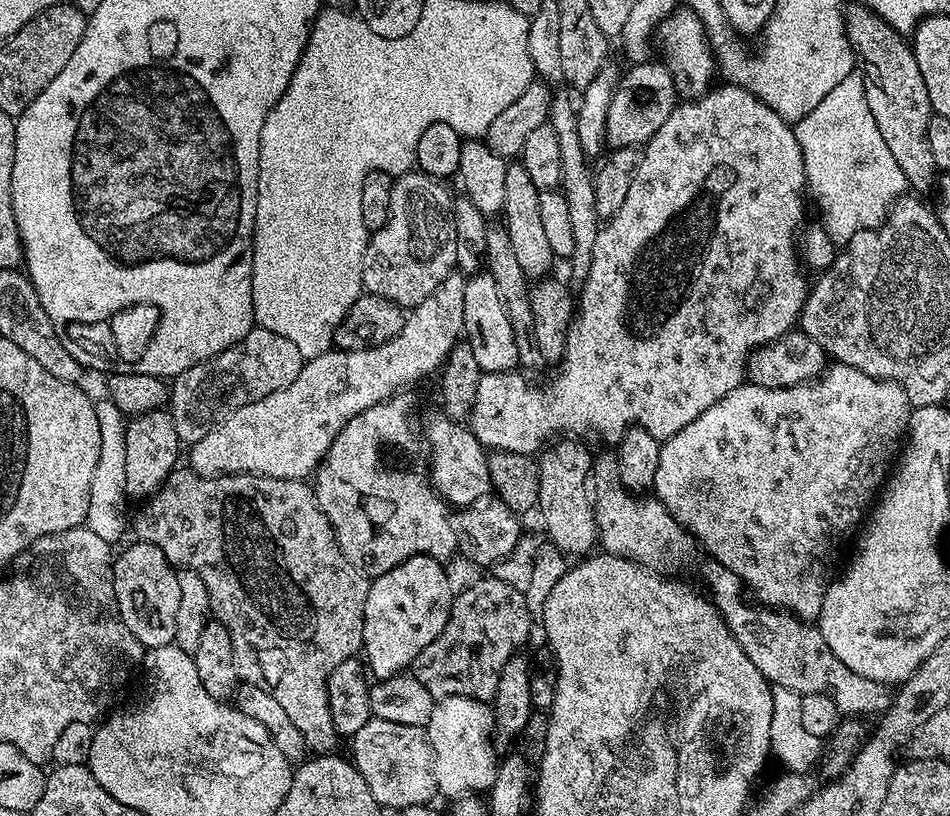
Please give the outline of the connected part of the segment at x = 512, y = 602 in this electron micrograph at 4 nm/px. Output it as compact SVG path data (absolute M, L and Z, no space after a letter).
M488 574L485 580L474 581L465 592L455 593L450 618L446 626L442 626L442 634L438 634L438 638L434 638L434 642L430 642L430 646L418 654L411 671L432 697L469 696L472 700L491 702L496 698L502 666L506 666L508 659L517 655L520 647L527 642L532 632L532 621L534 615L527 608L525 593L510 586L510 582Z

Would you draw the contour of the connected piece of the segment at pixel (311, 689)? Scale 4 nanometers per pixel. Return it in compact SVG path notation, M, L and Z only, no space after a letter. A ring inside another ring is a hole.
M180 466L177 467L176 471L169 474L166 478L163 488L159 488L156 493L149 496L147 500L143 501L139 505L140 513L136 516L136 521L131 521L130 528L137 532L139 539L146 544L153 544L158 546L158 550L162 550L164 557L171 562L176 568L189 568L194 570L194 574L198 574L202 577L202 583L206 586L206 591L210 594L210 606L212 607L212 616L218 622L222 622L222 626L226 626L226 630L230 632L230 642L232 643L232 649L234 650L234 666L236 667L236 675L245 684L253 684L258 686L262 690L266 690L266 694L270 694L270 698L276 699L277 702L282 706L282 710L286 710L286 715L290 718L290 722L294 722L294 726L298 726L298 730L302 734L305 745L313 753L316 754L332 754L337 751L336 740L338 741L338 733L336 727L334 726L332 719L330 718L330 706L328 705L328 679L330 674L334 674L334 666L338 666L343 660L355 657L357 653L363 649L364 646L364 611L366 610L366 598L368 597L368 586L370 583L369 577L365 576L364 573L357 570L355 566L352 565L342 554L342 550L338 546L336 541L336 535L334 530L330 526L330 522L326 518L326 514L322 514L322 510L318 506L316 501L316 493L311 487L308 488L307 483L304 480L283 480L282 478L274 477L264 477L249 474L239 474L239 475L225 475L225 476L214 476L208 479L204 479L197 476L196 473L189 470L187 467Z

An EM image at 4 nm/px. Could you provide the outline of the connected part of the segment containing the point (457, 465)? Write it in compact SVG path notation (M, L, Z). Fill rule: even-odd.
M437 410L437 412L425 422L424 436L428 439L429 450L432 451L432 472L430 471L430 483L433 489L435 489L435 491L439 493L439 495L443 497L449 505L455 506L455 504L468 504L464 506L472 506L477 502L483 501L485 497L492 492L492 483L490 482L490 472L488 470L488 452L486 451L484 445L479 444L479 442L476 441L476 436L473 435L470 428L466 427L463 423L452 420L443 410Z

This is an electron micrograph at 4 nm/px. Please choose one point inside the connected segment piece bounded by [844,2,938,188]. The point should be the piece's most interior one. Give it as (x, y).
(897, 97)

